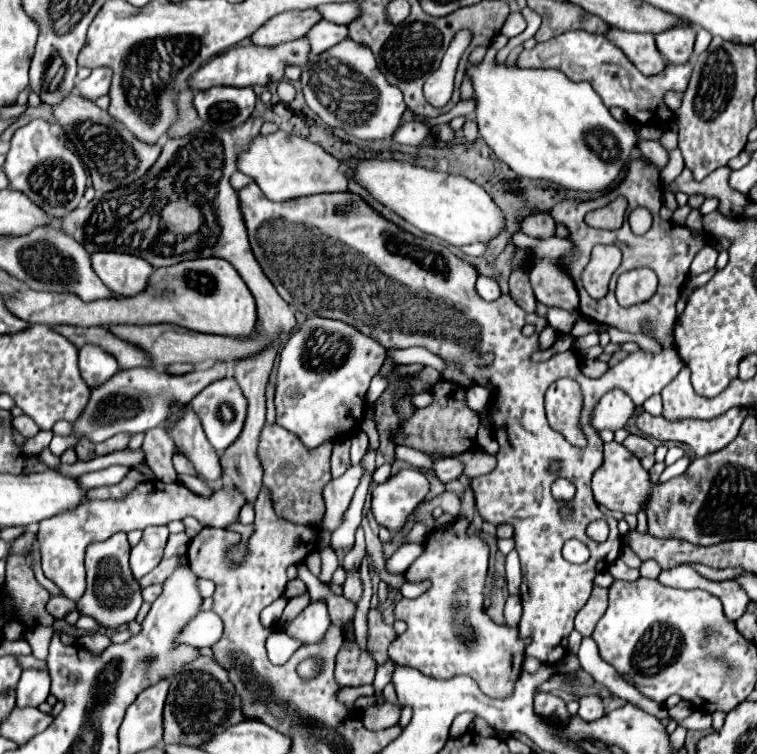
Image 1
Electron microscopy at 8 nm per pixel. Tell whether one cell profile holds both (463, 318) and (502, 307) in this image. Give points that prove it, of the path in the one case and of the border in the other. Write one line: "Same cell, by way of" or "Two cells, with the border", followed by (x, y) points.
Same cell, by way of (501, 306)

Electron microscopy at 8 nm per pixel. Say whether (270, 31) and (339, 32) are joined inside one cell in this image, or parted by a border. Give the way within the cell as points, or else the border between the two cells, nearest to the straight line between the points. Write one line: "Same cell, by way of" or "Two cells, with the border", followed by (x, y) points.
Two cells, with the border (306, 37), (306, 33), (319, 20), (322, 19)

